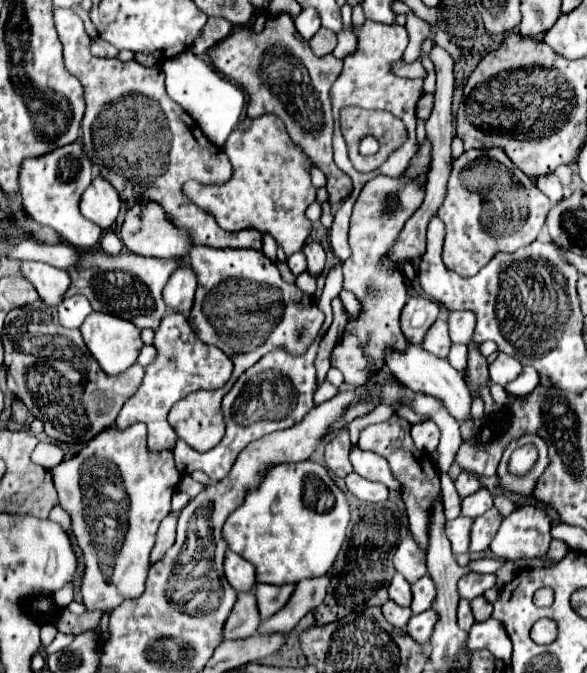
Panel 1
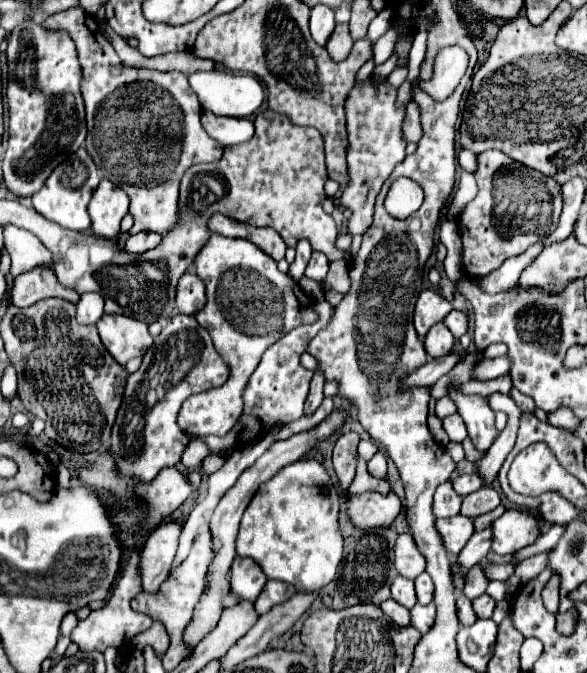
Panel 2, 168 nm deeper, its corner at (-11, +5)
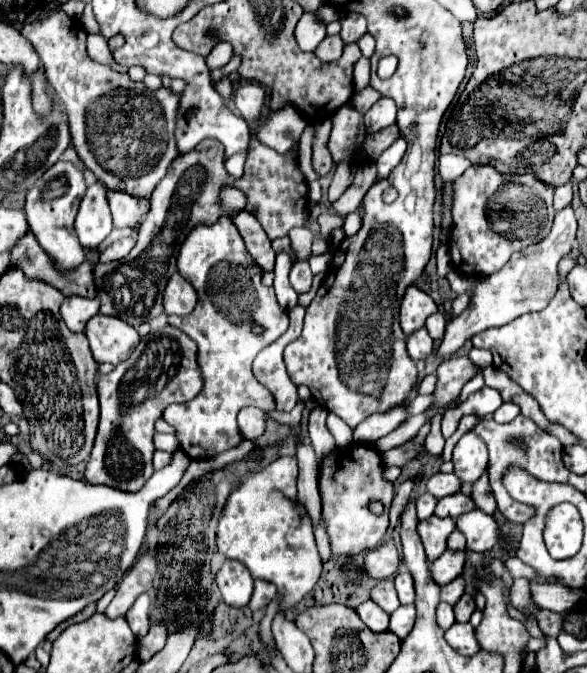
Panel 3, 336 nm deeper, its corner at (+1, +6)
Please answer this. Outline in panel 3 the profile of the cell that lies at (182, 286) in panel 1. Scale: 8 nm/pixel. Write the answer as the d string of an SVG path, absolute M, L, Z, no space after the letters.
M176 272L164 290L164 312L186 316L194 310L194 306L196 306L196 290L188 280L184 280Z

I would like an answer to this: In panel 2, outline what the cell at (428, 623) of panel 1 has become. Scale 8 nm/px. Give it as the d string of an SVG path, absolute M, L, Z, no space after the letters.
M430 603L430 605L414 605L410 609L412 613L412 619L410 619L410 625L416 627L420 633L428 633L432 623L434 623L434 615L436 615L436 607Z

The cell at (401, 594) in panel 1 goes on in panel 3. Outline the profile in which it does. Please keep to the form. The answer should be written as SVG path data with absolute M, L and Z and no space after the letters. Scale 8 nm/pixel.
M380 580L374 588L372 588L372 596L370 596L382 610L386 610L388 614L392 614L398 606L400 606L400 600L398 600L398 594L396 594L396 588L394 588L394 580Z

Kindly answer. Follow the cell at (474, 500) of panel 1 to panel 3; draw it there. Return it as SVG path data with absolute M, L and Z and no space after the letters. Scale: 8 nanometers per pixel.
M452 494L448 498L442 498L438 500L438 506L436 506L436 516L444 518L444 516L450 516L450 518L458 518L466 512L472 512L476 510L476 504L472 504L472 498L466 496L466 494Z

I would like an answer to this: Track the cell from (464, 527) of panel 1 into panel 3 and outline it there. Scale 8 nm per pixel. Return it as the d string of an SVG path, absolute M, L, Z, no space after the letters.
M430 516L428 520L422 520L418 524L418 534L426 548L428 562L434 562L446 550L446 540L454 528L456 522L452 518L438 518L438 516Z

